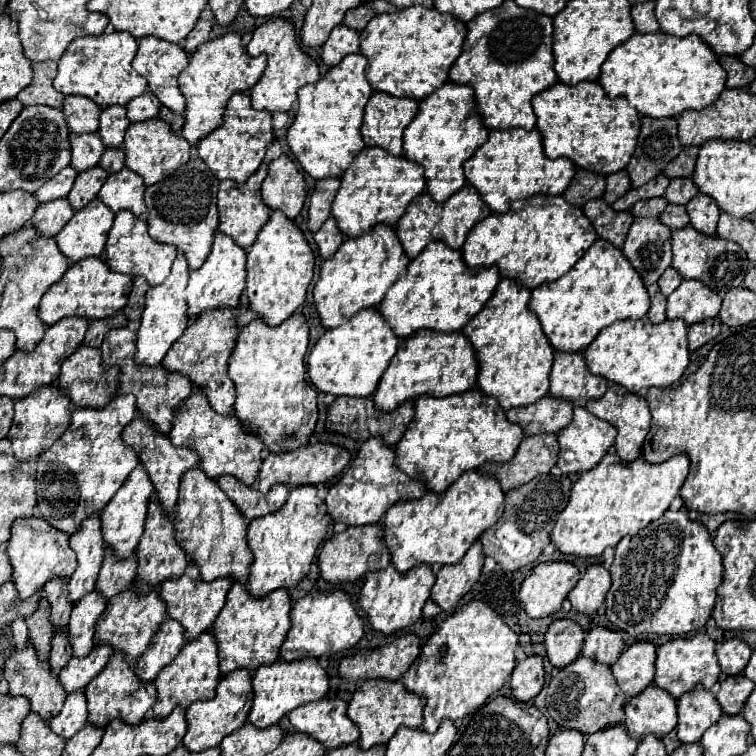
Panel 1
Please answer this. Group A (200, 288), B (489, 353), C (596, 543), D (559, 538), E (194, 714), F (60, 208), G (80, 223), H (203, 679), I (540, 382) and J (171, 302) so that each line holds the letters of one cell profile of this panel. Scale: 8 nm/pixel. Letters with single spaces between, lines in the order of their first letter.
A
B I
C D
E
F
G
H
J

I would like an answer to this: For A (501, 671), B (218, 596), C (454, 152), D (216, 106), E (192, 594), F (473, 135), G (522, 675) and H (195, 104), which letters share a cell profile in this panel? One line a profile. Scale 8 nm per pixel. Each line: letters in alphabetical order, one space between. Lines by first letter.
A
B E
C F
D H
G

